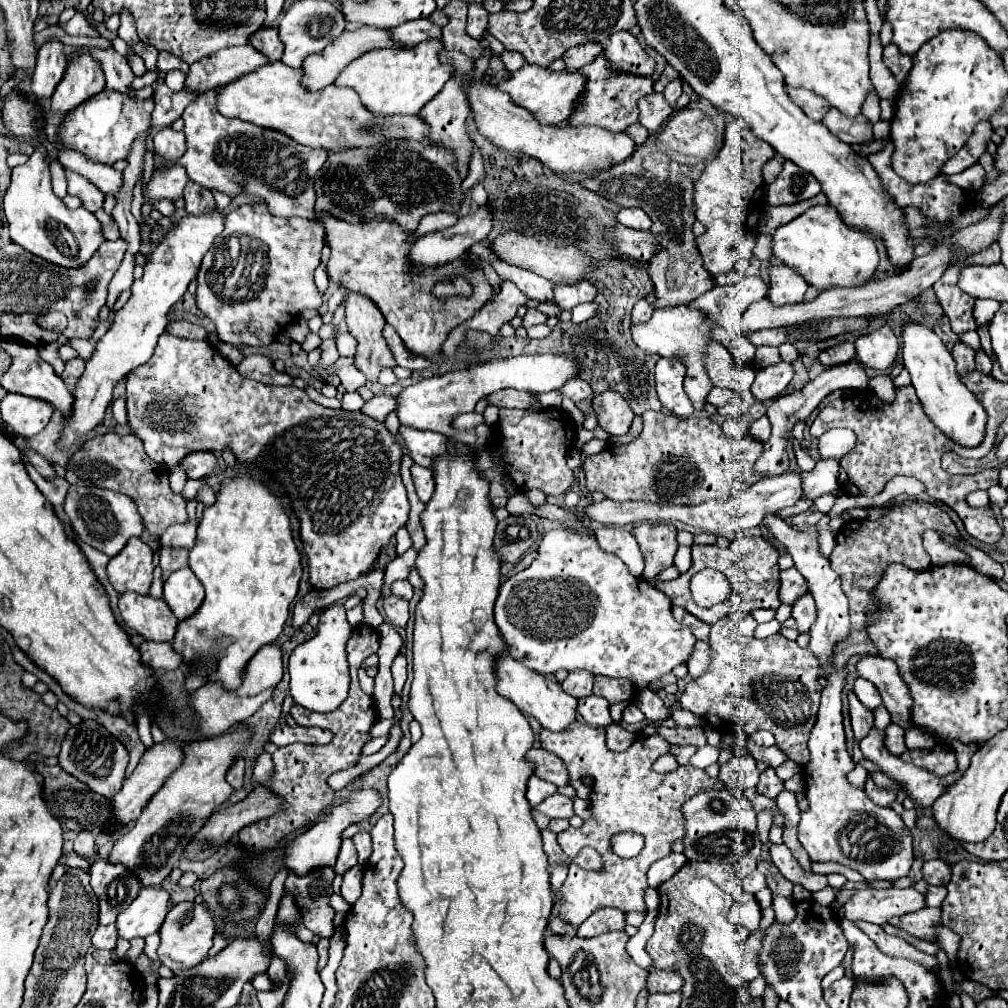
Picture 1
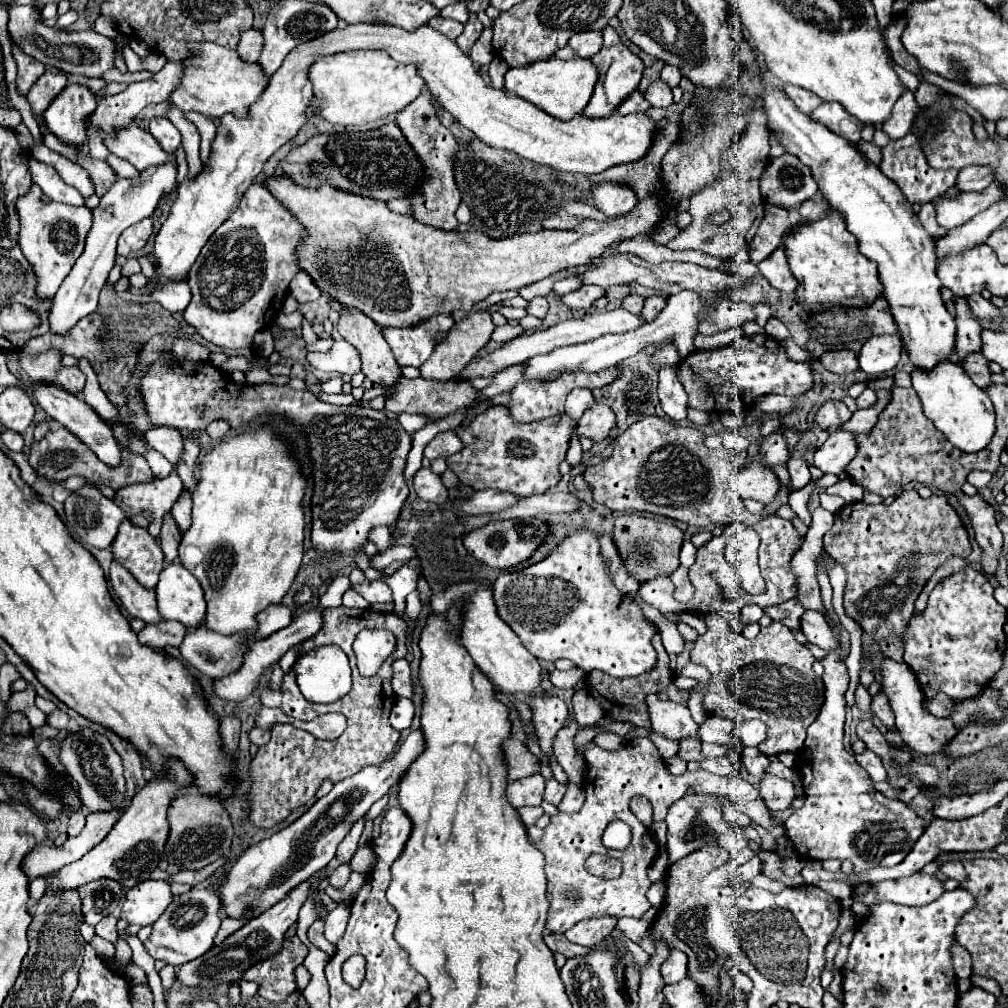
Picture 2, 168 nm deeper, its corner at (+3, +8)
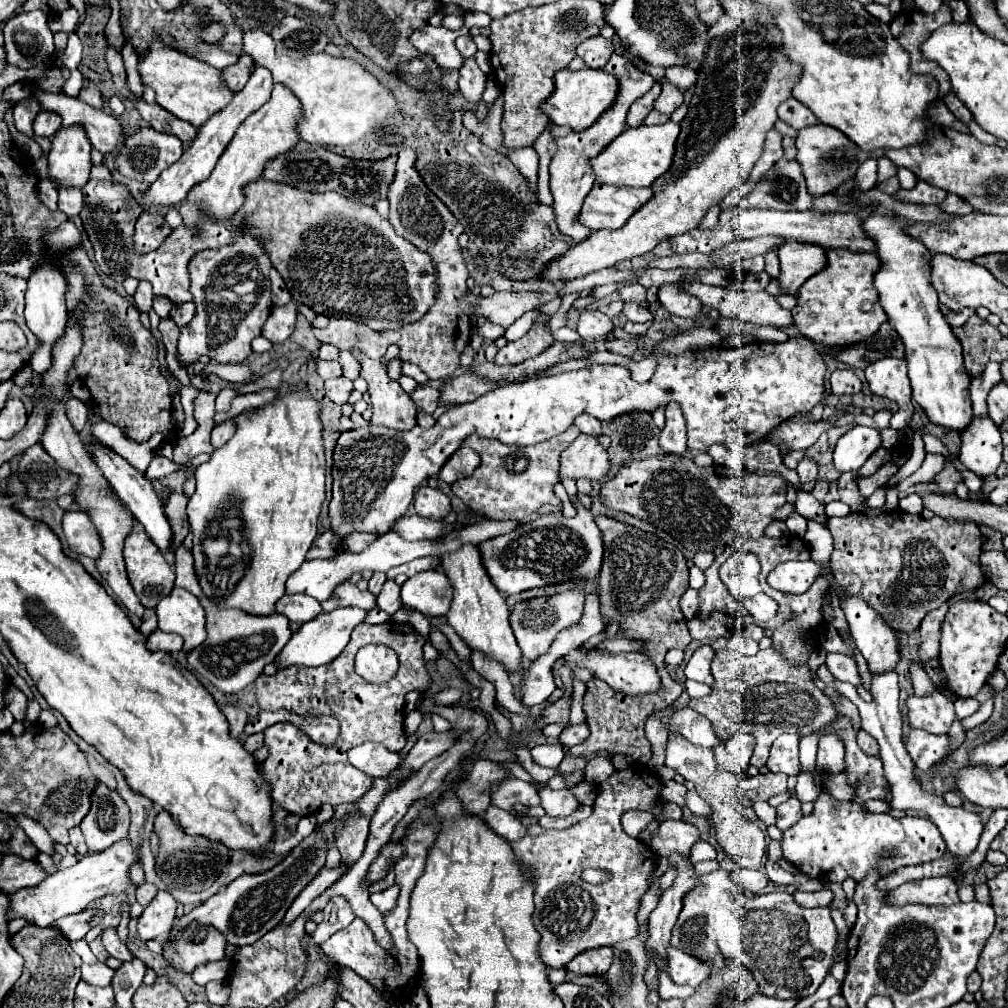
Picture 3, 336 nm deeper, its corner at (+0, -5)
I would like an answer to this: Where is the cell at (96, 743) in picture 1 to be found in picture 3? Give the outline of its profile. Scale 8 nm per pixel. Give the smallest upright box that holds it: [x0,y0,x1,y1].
[80,781,130,853]

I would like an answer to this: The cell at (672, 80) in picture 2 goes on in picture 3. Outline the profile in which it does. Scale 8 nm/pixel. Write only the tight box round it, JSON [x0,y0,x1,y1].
[666,67,696,93]

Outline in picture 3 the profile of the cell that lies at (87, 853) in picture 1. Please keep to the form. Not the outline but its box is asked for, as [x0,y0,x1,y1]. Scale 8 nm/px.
[70,827,88,855]

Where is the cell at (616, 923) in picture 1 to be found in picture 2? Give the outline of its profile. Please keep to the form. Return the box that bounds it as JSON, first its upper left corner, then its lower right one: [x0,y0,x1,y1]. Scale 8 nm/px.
[565,918,617,948]

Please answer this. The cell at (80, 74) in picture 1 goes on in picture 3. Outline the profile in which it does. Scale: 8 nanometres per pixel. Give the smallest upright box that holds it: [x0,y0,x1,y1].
[48,123,92,187]

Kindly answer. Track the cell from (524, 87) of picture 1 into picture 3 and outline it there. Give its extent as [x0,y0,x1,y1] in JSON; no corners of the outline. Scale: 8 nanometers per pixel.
[540,69,616,131]

